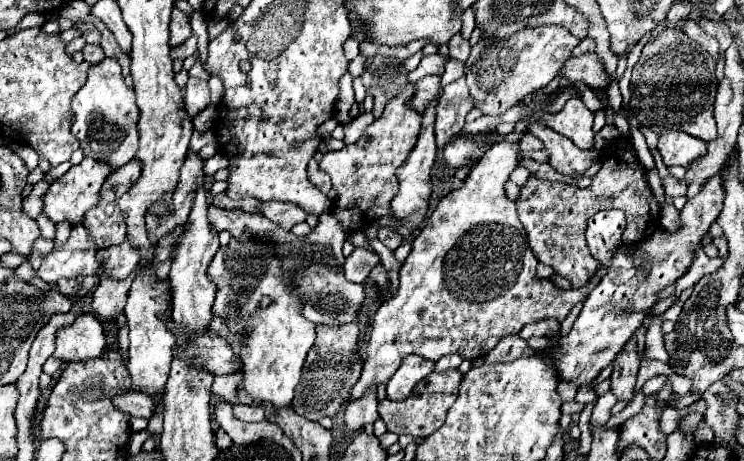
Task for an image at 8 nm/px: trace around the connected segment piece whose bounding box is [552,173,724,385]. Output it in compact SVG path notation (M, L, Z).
M716 173L710 177L710 181L706 181L706 185L702 185L696 197L686 201L684 209L680 211L678 231L670 233L660 229L642 241L636 251L622 249L622 231L626 227L622 211L598 211L590 217L586 241L592 257L606 265L608 271L606 277L602 277L602 281L590 291L572 331L560 339L560 349L552 353L562 381L570 381L574 385L590 385L590 381L596 379L596 375L608 367L610 361L614 361L624 343L652 313L654 305L658 303L658 293L676 283L688 271L696 255L696 247L722 211L722 197L722 177Z

